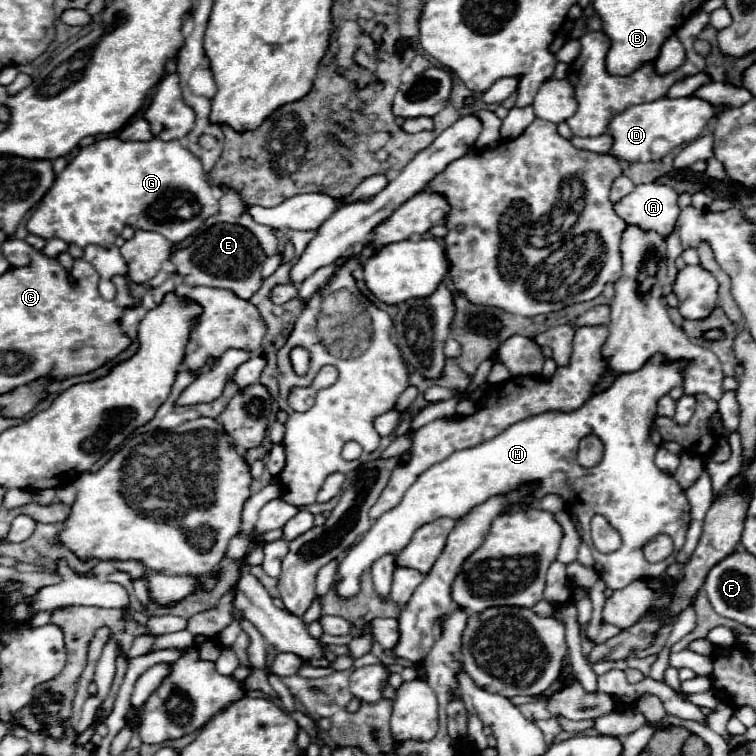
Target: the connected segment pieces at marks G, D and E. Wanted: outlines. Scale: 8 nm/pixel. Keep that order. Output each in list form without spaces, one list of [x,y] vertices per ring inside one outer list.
[[[107,137],[95,141],[89,147],[83,147],[77,157],[57,175],[53,187],[39,203],[37,211],[31,215],[27,229],[39,237],[51,239],[59,237],[65,243],[75,243],[79,247],[95,245],[111,245],[121,235],[125,225],[133,229],[157,231],[165,235],[171,243],[181,243],[191,237],[209,217],[217,215],[219,201],[213,197],[211,185],[205,179],[205,171],[201,169],[201,161],[185,149],[177,139],[175,141],[121,141],[117,137]]]
[[[661,97],[651,103],[631,105],[629,109],[617,113],[607,127],[607,133],[613,139],[607,155],[613,155],[619,161],[627,161],[627,163],[659,161],[675,147],[697,139],[713,115],[715,115],[715,107],[695,97],[681,97],[681,99]]]
[[[229,223],[213,225],[201,233],[191,247],[177,249],[171,255],[171,263],[175,265],[177,275],[183,279],[183,285],[229,289],[241,299],[251,299],[251,295],[255,295],[255,291],[261,287],[261,269],[265,259],[267,257],[261,253],[257,239],[245,227]]]

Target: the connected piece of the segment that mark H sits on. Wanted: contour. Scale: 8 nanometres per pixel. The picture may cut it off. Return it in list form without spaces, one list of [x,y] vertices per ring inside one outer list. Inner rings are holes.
[[[655,355],[639,371],[619,375],[609,389],[595,393],[585,405],[571,413],[549,411],[529,417],[477,447],[455,451],[445,461],[431,465],[409,487],[401,503],[375,519],[371,529],[363,533],[361,539],[347,551],[337,567],[339,583],[335,585],[335,593],[343,599],[355,597],[361,589],[361,575],[385,553],[397,555],[401,549],[405,549],[421,525],[441,517],[451,517],[457,521],[491,495],[509,493],[527,481],[539,481],[539,487],[535,489],[537,499],[547,493],[557,493],[565,499],[567,511],[579,517],[585,529],[583,539],[591,549],[593,543],[589,523],[593,515],[607,517],[619,531],[623,539],[621,549],[613,553],[599,553],[593,549],[593,567],[609,589],[623,589],[635,579],[659,577],[675,561],[685,543],[691,507],[677,481],[671,475],[661,473],[653,461],[657,445],[651,443],[651,425],[655,419],[657,401],[673,387],[681,385],[683,367],[685,361],[667,363],[661,355]],[[587,435],[597,435],[605,445],[603,461],[593,469],[581,467],[575,459],[577,445],[581,437]],[[659,533],[667,533],[673,539],[675,551],[659,563],[649,563],[643,557],[641,547]]]

